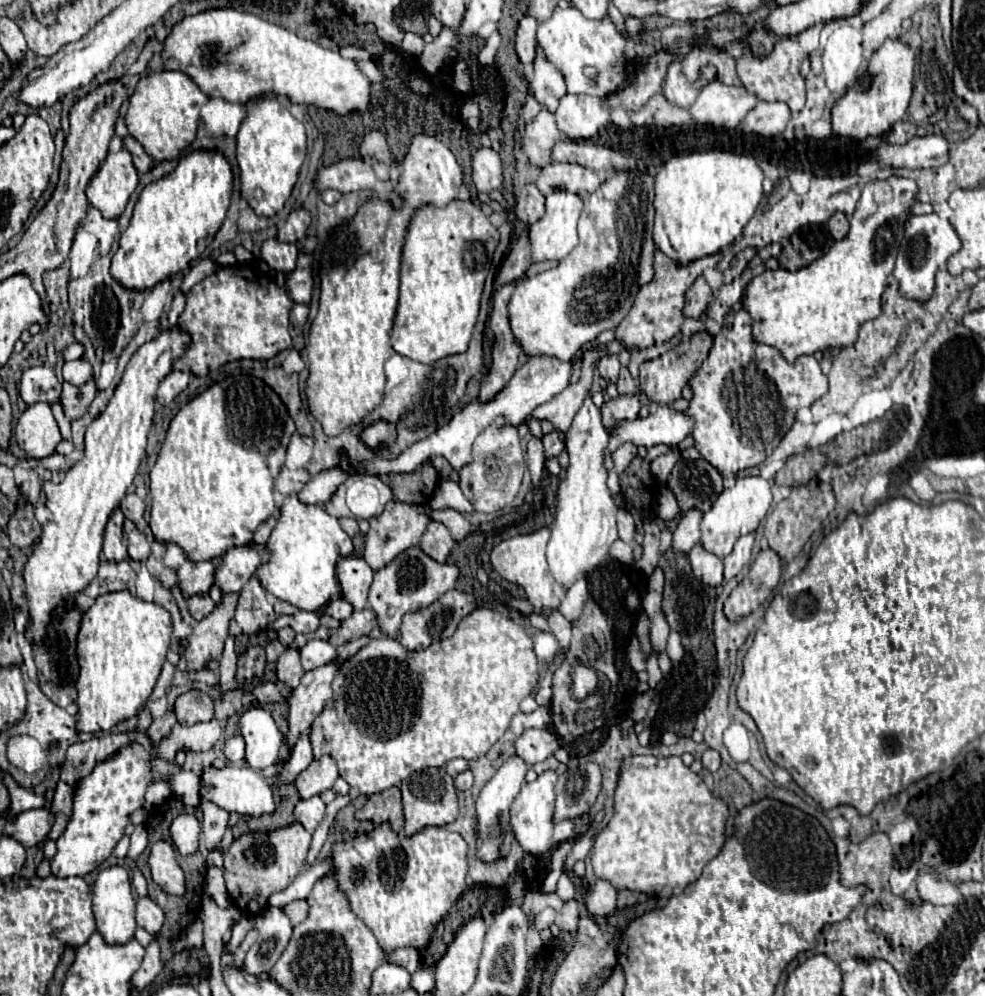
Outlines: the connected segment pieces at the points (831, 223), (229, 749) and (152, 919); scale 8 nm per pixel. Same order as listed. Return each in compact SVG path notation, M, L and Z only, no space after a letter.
M834 214L828 220L828 230L830 230L834 240L842 240L842 238L846 238L846 234L850 230L850 222L848 222L848 218L844 214Z
M240 734L232 736L226 740L226 746L224 746L224 756L232 762L232 764L242 764L244 762L244 748L246 748L246 742Z
M140 896L136 902L136 922L140 928L154 936L160 932L164 924L164 912L158 908L154 900L150 900L148 896Z

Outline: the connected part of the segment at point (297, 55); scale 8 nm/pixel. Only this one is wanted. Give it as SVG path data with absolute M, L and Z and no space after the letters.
M232 8L206 10L196 16L186 16L180 24L172 28L170 36L166 38L164 58L164 66L168 70L180 70L188 74L204 94L224 98L228 102L248 104L266 94L272 94L288 96L292 104L312 104L338 116L346 116L350 112L366 112L370 108L372 82L364 76L364 72L354 60L342 58L338 52L332 52L318 42L298 38L294 32L262 20L254 14L238 12Z

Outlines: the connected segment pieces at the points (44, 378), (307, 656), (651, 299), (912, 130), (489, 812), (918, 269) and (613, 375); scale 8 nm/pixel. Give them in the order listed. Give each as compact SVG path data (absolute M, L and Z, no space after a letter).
M36 366L36 368L28 368L22 374L18 390L20 390L20 398L28 406L32 406L36 402L46 402L46 404L54 406L60 402L62 384L58 382L52 368Z
M310 640L300 648L300 660L304 670L314 670L336 660L336 648L326 640Z
M656 250L654 256L654 278L652 282L648 282L646 286L640 288L640 294L636 296L636 302L630 310L630 314L620 322L620 326L616 328L616 340L622 344L622 348L630 348L632 352L638 350L646 350L654 344L664 344L668 340L672 340L674 336L678 336L682 332L682 324L684 324L684 298L688 288L694 284L694 280L698 276L702 276L702 272L710 266L710 264L718 264L720 262L720 254L716 254L716 258L700 258L700 262L692 262L692 266L676 266L668 256L660 254L660 250Z
M900 120L892 126L892 130L886 134L886 140L890 144L906 144L908 140L912 140L916 136L916 126L912 122Z
M512 756L496 772L496 776L482 788L482 792L476 800L476 830L474 830L474 834L476 834L476 856L478 856L478 860L482 860L486 864L498 862L510 854L510 844L514 840L514 834L510 828L508 810L510 810L510 804L514 802L516 794L522 788L526 770L528 770L528 766L524 764L524 760L520 760L518 756Z
M938 214L912 216L904 226L904 238L900 242L900 252L894 268L894 278L900 284L900 292L908 298L924 300L934 292L934 274L938 270L938 260L948 260L962 248L962 242L948 220L942 220Z
M610 354L610 356L600 358L598 372L600 372L600 376L602 376L606 382L616 382L616 380L618 380L618 374L620 374L618 356L616 356L616 354Z

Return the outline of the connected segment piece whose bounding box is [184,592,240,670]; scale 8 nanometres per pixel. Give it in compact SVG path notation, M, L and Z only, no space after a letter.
M224 594L222 602L194 626L194 634L186 648L188 670L202 670L208 660L220 660L224 642L228 638L230 622L238 606L240 594Z

